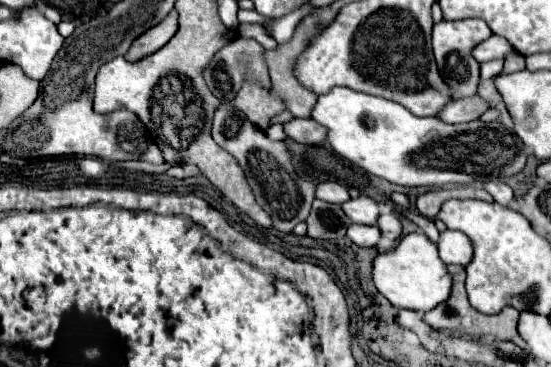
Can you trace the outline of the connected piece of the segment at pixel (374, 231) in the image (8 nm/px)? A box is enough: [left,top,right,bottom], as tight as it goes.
[348,224,382,246]

